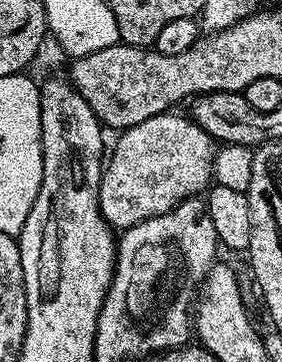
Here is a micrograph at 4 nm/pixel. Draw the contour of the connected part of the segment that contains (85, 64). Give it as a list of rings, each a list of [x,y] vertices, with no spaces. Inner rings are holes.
[[[214,33],[204,34],[193,46],[185,49],[185,53],[176,55],[166,55],[145,47],[130,47],[128,43],[120,41],[109,45],[108,48],[89,53],[88,56],[72,58],[69,63],[69,80],[81,97],[89,103],[90,109],[93,109],[102,126],[107,129],[116,127],[116,132],[122,133],[133,125],[141,125],[141,121],[149,121],[149,117],[170,112],[174,108],[171,106],[182,99],[190,100],[192,97],[210,95],[215,91],[215,69],[219,67],[215,57],[215,41],[217,36]]]

